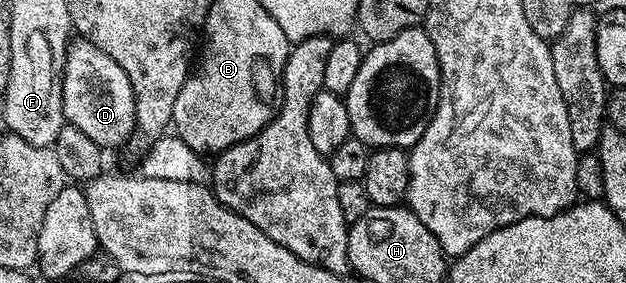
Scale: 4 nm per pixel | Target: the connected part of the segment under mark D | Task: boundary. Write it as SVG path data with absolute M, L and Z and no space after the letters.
M75 37L66 48L61 63L63 81L63 118L81 129L102 149L119 147L132 134L136 134L135 94L129 77L109 53L101 53L88 39Z

